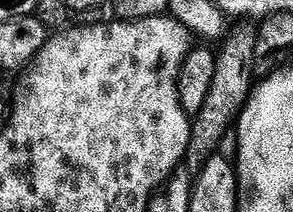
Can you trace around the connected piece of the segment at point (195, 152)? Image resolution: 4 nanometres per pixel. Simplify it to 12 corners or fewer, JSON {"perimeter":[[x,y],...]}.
{"perimeter":[[245,23],[217,53],[187,161],[218,152],[255,88],[257,29]]}

